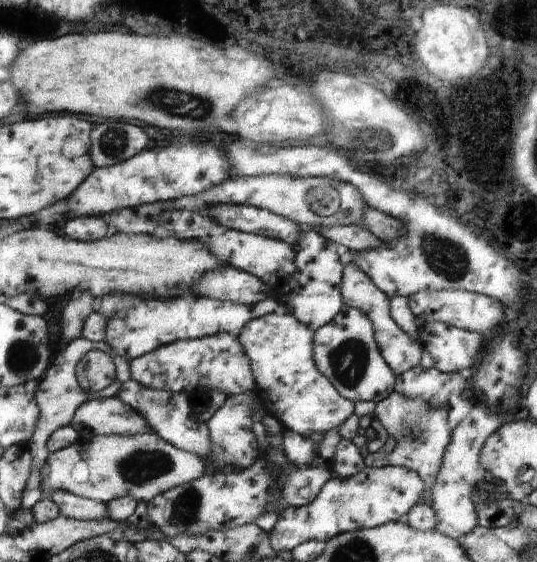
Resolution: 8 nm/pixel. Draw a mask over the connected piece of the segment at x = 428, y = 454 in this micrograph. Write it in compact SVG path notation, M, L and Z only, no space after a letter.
M394 391L389 398L376 403L375 424L383 429L398 443L400 441L400 467L410 468L418 473L425 482L426 495L422 497L429 506L433 502L433 487L437 482L437 475L441 471L445 450L453 441L453 427L451 426L451 409L448 407L434 407L422 397L413 399Z

